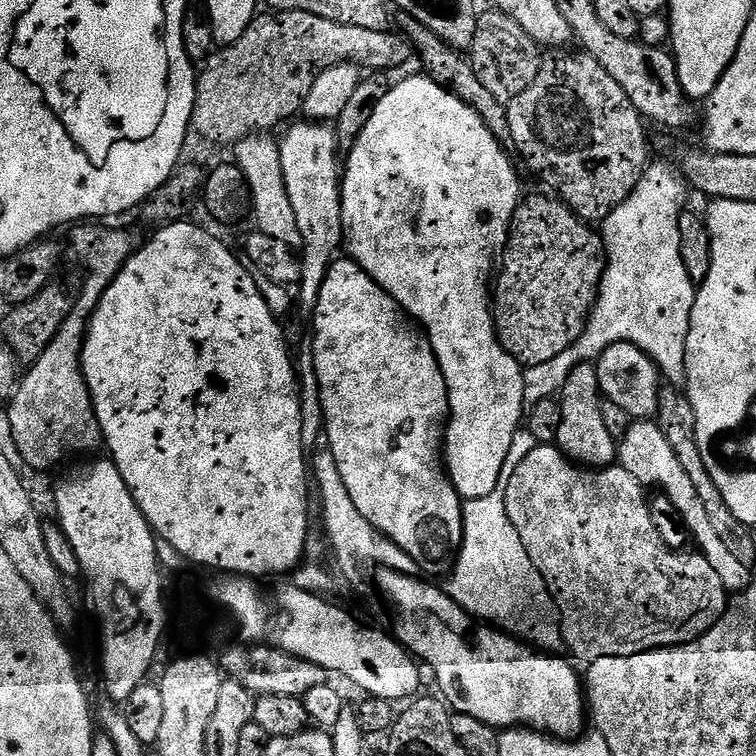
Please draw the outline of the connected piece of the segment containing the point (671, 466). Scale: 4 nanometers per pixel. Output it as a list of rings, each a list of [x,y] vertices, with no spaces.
[[[640,418],[632,423],[630,430],[626,430],[626,434],[618,442],[618,464],[619,467],[626,469],[639,484],[645,486],[653,484],[654,487],[661,488],[668,495],[669,502],[676,507],[676,512],[684,519],[685,526],[692,531],[697,544],[695,547],[706,558],[706,562],[714,566],[714,574],[722,578],[722,586],[725,590],[732,594],[739,594],[748,587],[749,582],[754,578],[753,569],[738,562],[729,553],[729,548],[725,547],[720,535],[717,535],[713,529],[713,523],[710,522],[709,515],[706,514],[706,509],[697,491],[694,490],[694,485],[690,482],[685,467],[678,462],[673,446],[670,446],[666,435],[656,422],[648,418]]]

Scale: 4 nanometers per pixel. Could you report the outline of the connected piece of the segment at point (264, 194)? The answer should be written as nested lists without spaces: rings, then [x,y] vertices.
[[[251,134],[235,145],[235,163],[244,171],[250,193],[250,208],[256,212],[255,227],[261,232],[270,234],[270,238],[278,238],[278,242],[286,242],[294,250],[301,247],[298,234],[298,222],[294,219],[294,206],[290,206],[290,194],[286,194],[286,178],[282,174],[282,158],[280,145],[268,134]]]

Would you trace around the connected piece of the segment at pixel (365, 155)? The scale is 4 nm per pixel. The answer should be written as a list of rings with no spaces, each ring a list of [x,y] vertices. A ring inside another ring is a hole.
[[[427,74],[412,76],[401,84],[393,83],[389,92],[376,106],[365,129],[358,134],[352,152],[346,156],[346,167],[342,172],[340,185],[340,200],[342,201],[342,222],[344,223],[344,239],[347,255],[356,261],[386,294],[390,294],[400,304],[401,309],[423,331],[432,344],[434,354],[438,358],[438,366],[442,370],[442,378],[446,378],[448,391],[448,423],[442,445],[442,459],[448,474],[448,480],[459,494],[461,501],[467,502],[486,498],[490,490],[501,487],[505,475],[504,463],[506,454],[510,454],[510,442],[514,442],[514,434],[521,431],[522,421],[526,416],[524,402],[525,369],[516,361],[496,337],[496,322],[493,309],[490,307],[490,285],[494,280],[492,263],[496,260],[496,248],[509,241],[510,229],[514,224],[517,208],[522,203],[520,197],[520,176],[512,165],[512,160],[506,149],[496,140],[494,134],[486,126],[478,113],[466,102],[462,101],[444,84],[439,84]]]

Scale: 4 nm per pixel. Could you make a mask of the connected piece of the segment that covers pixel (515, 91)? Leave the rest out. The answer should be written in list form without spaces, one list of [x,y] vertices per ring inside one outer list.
[[[491,10],[479,13],[476,29],[474,30],[474,42],[470,49],[470,61],[474,74],[481,80],[495,98],[507,102],[518,98],[540,69],[542,59],[541,45],[536,43],[514,18],[510,18],[505,12]]]

